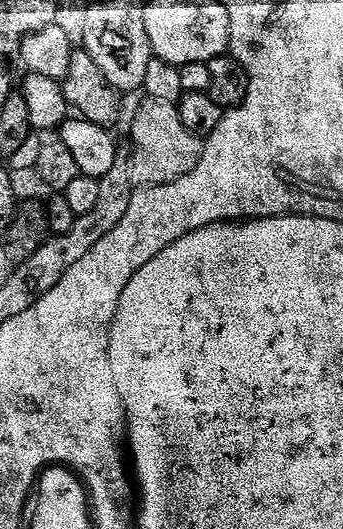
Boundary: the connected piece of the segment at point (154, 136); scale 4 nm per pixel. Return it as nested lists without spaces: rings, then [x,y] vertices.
[[[147,98],[139,106],[131,122],[131,184],[135,188],[164,186],[181,180],[197,164],[203,155],[204,143],[185,124],[181,124],[179,107],[161,100]]]

